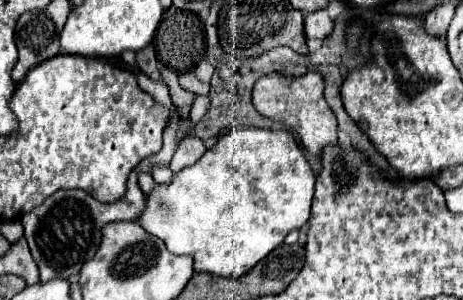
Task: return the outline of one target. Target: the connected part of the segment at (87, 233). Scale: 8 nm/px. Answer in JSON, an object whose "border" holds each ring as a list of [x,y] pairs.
{"border":[[[136,70],[136,78],[138,78],[138,86],[142,90],[150,92],[156,102],[170,108],[170,122],[164,130],[164,148],[158,154],[154,154],[138,164],[138,168],[130,174],[130,178],[126,182],[126,194],[118,202],[102,204],[96,198],[92,198],[90,194],[86,194],[84,190],[58,190],[56,194],[46,198],[46,202],[42,202],[42,206],[30,210],[30,214],[20,218],[32,258],[40,270],[40,282],[48,282],[52,278],[70,278],[70,276],[78,274],[82,268],[82,262],[90,260],[96,254],[96,250],[100,246],[100,236],[102,236],[100,230],[104,224],[120,222],[120,220],[136,220],[140,216],[140,212],[144,210],[144,202],[146,202],[144,194],[138,186],[138,180],[136,180],[138,172],[142,172],[142,170],[150,172],[150,164],[168,164],[172,160],[172,154],[178,148],[178,142],[176,142],[178,114],[170,100],[166,84],[160,80],[152,80],[150,76],[146,76],[140,70]]]}

